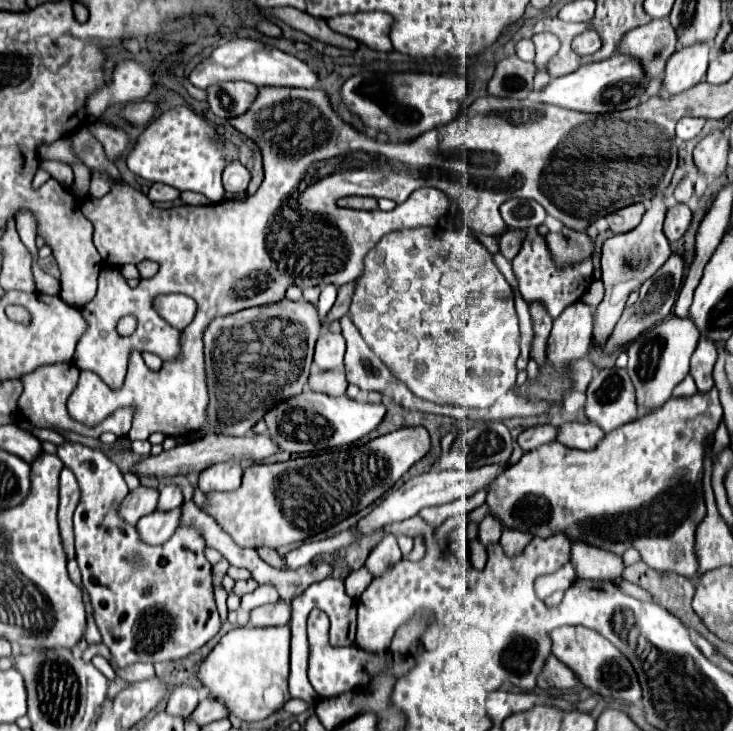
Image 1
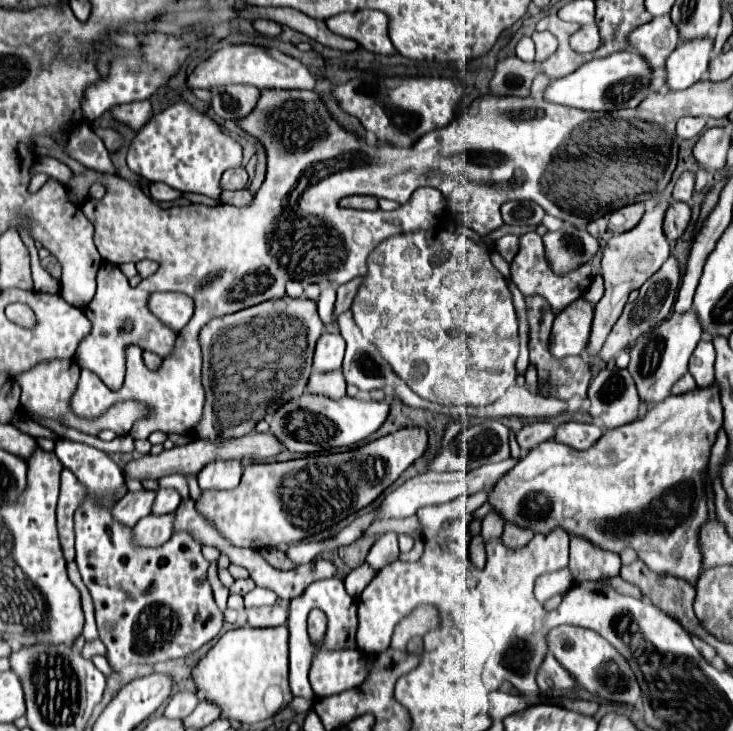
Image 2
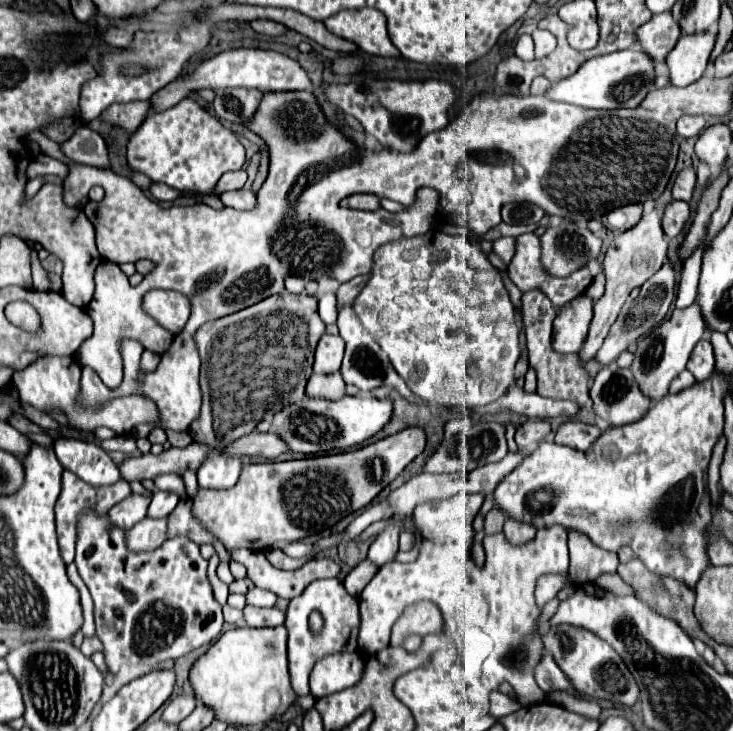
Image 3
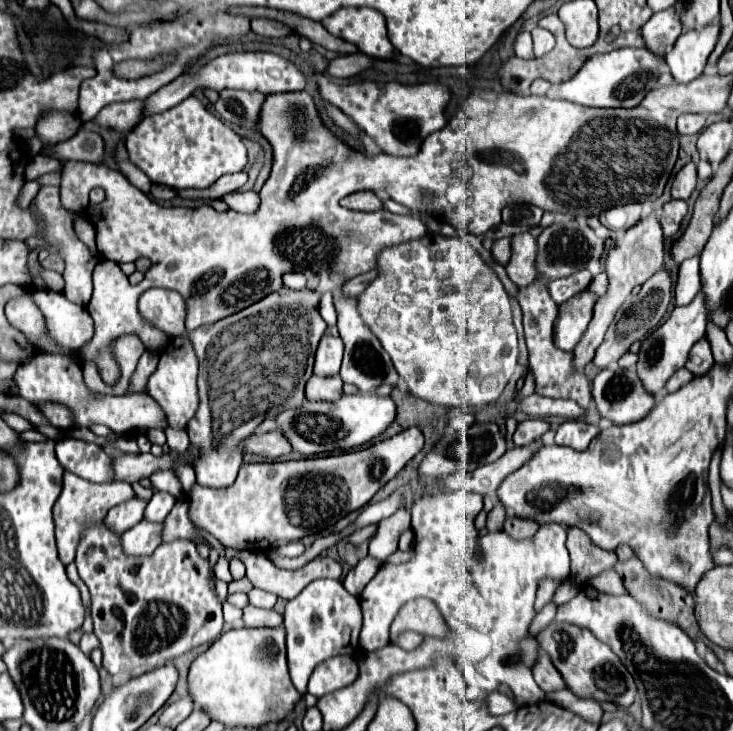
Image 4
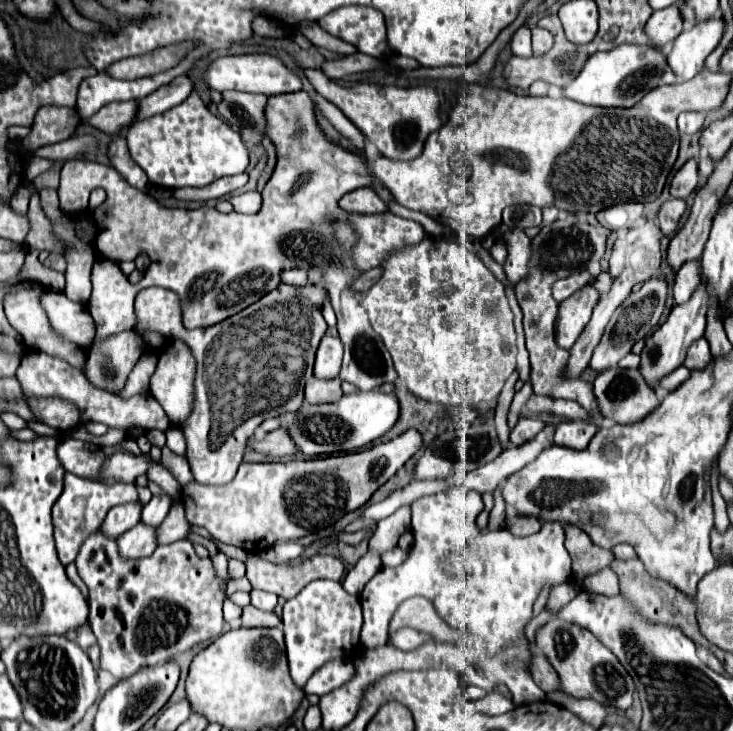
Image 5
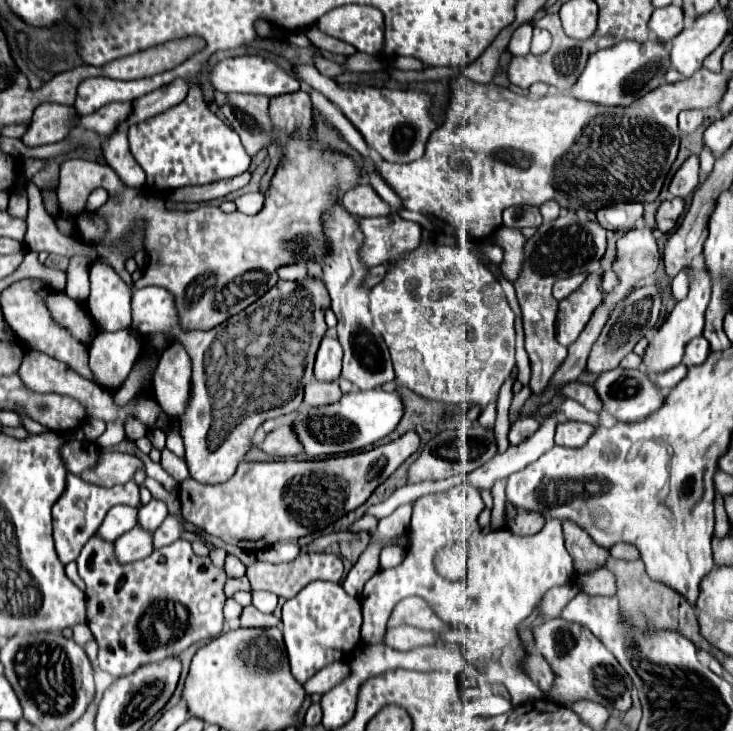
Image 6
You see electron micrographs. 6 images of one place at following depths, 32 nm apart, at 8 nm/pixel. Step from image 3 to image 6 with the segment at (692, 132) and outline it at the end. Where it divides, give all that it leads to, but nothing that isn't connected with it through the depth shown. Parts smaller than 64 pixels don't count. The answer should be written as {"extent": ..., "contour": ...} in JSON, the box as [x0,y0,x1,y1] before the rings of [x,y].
{"extent":[680,110,704,132],"contour":[[[684,110],[680,112],[680,130],[682,132],[694,132],[702,120],[704,120],[704,112],[702,110]]]}

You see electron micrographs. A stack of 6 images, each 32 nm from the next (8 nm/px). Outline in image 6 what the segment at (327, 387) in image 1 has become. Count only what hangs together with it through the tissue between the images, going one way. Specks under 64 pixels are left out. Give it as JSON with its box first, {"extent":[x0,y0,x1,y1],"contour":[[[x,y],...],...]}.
{"extent":[304,380,342,408],"contour":[[[310,380],[306,384],[306,392],[304,392],[304,404],[310,408],[316,406],[324,406],[324,404],[334,404],[336,400],[340,400],[342,392],[338,382],[320,382],[320,380]]]}

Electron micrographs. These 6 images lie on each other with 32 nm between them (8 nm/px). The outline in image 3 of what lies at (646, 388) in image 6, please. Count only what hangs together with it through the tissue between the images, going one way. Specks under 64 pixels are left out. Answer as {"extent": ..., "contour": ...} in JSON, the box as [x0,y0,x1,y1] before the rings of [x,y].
{"extent":[590,364,652,426],"contour":[[[616,364],[604,366],[590,390],[594,412],[612,426],[624,426],[640,420],[652,406],[652,400],[642,394],[634,374]]]}

